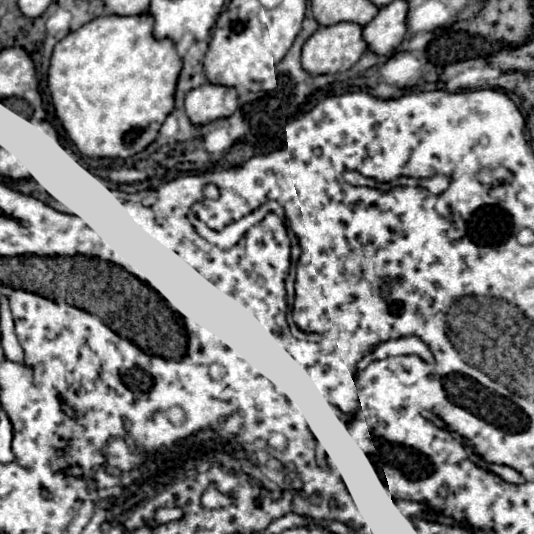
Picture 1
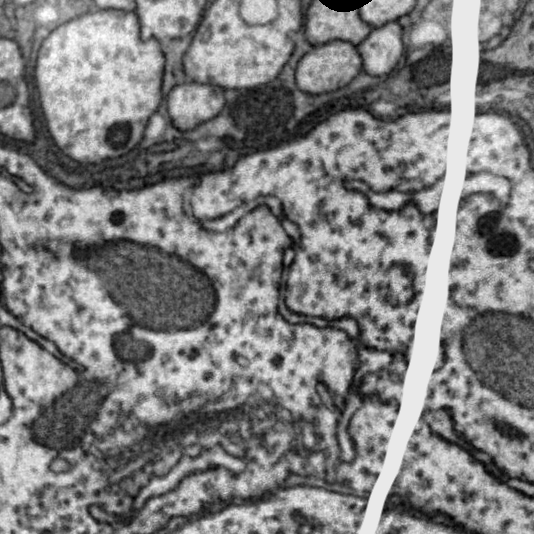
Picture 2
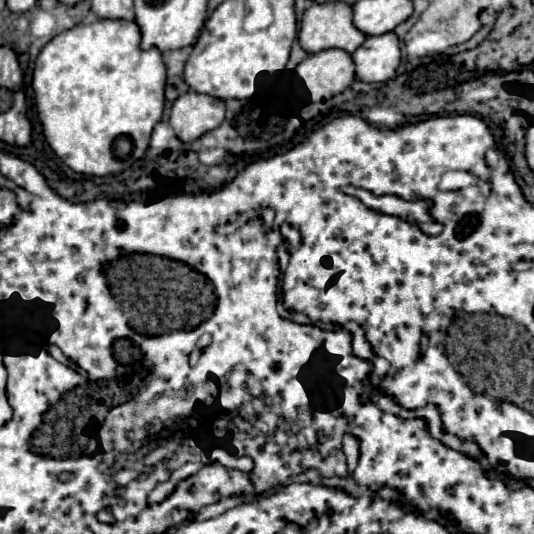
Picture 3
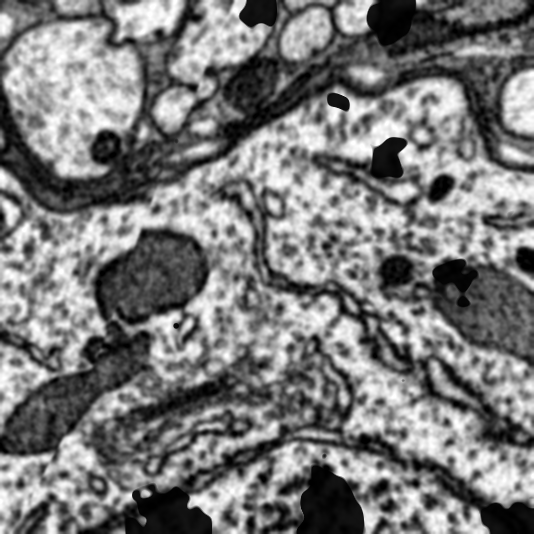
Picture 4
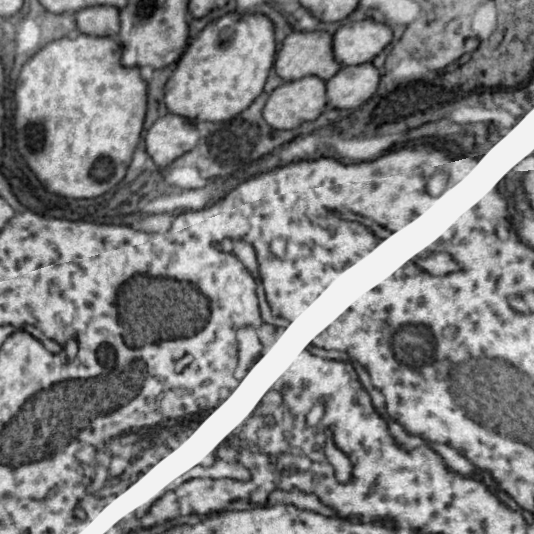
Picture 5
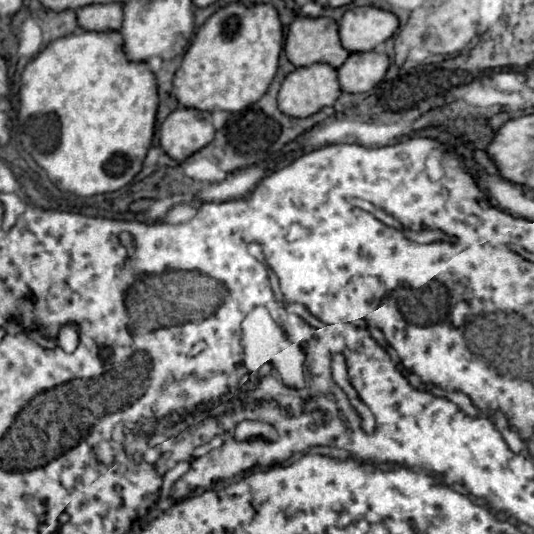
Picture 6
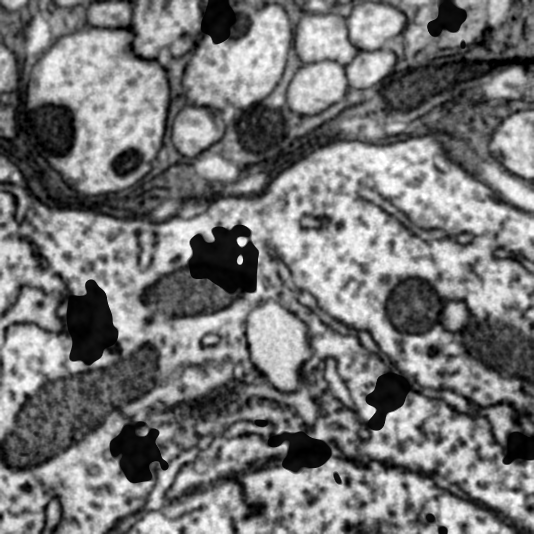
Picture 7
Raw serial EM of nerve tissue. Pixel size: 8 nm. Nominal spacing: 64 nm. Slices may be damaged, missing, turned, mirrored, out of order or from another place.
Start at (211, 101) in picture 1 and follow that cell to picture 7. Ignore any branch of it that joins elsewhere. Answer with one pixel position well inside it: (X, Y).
(193, 131)

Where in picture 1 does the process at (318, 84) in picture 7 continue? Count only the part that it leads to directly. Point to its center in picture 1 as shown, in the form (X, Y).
(332, 50)

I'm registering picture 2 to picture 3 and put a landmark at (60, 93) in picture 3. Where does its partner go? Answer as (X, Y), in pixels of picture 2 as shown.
(61, 85)

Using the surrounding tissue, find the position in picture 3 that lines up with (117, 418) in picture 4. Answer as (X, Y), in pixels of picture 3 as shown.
(128, 440)

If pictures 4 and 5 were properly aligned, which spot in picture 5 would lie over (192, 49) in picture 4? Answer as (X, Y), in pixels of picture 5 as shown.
(189, 78)

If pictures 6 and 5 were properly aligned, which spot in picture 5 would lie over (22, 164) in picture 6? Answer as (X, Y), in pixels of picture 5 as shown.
(12, 170)

